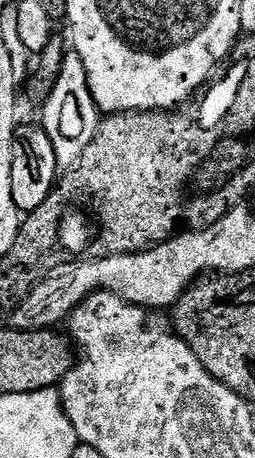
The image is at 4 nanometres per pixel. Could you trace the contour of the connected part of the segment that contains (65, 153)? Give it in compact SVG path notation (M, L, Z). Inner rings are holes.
M72 52L66 53L61 70L56 80L51 83L49 99L45 102L45 122L43 129L55 148L55 160L58 171L72 170L77 161L87 152L87 144L97 135L102 115L97 109L95 100L87 84L87 68L83 68L83 60Z

